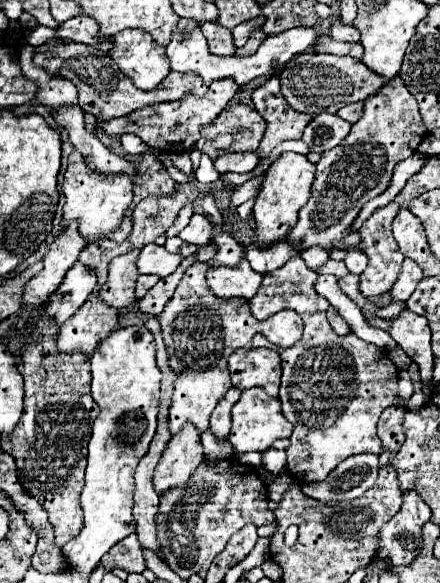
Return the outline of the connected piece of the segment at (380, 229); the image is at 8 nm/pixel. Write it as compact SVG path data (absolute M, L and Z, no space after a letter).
M388 203L386 207L380 207L372 213L372 217L368 221L364 221L364 225L360 227L360 235L362 235L362 243L360 249L368 255L368 267L364 269L364 273L360 275L360 285L364 289L364 297L374 297L380 293L386 293L392 289L394 279L398 277L400 271L400 263L404 261L404 255L398 249L396 239L392 237L392 219L396 217L396 211L400 207L396 207L396 203Z

